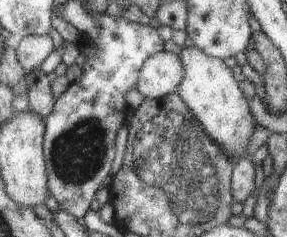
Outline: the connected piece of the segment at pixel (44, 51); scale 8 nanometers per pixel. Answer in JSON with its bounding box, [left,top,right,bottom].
[16,35,54,74]

